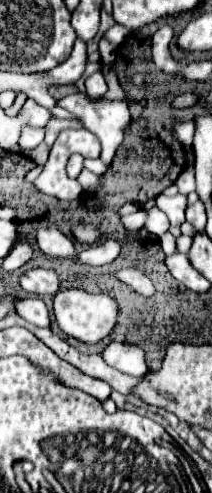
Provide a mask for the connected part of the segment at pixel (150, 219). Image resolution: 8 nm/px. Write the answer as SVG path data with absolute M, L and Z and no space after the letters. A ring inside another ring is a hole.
M150 199L142 206L144 209L149 210L147 211L147 221L145 221L143 229L147 233L153 233L153 235L161 237L169 229L169 219L167 219L167 215L161 209L157 209L154 206L156 206L156 199Z

